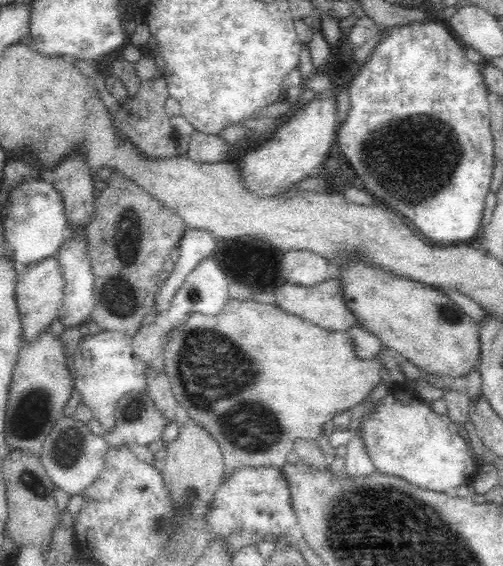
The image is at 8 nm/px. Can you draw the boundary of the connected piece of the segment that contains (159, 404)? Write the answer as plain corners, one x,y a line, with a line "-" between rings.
148,369
144,370
146,374
146,383
148,383
148,390
153,405
156,406
156,410
161,412
161,415
171,423
175,420
176,408
178,404
174,393
172,392
170,381
167,375
153,376
152,372

